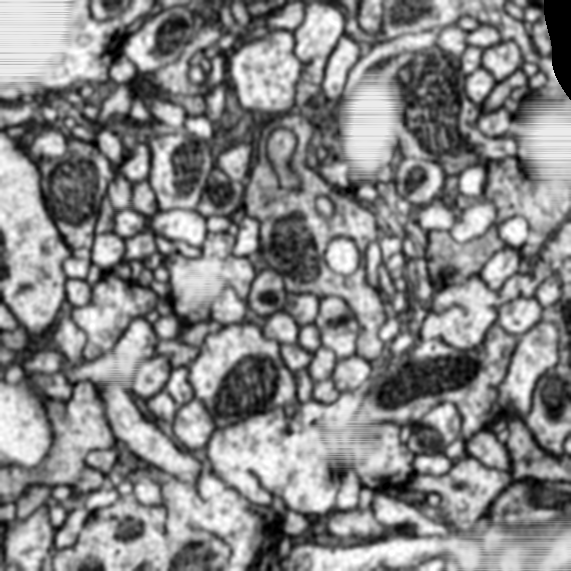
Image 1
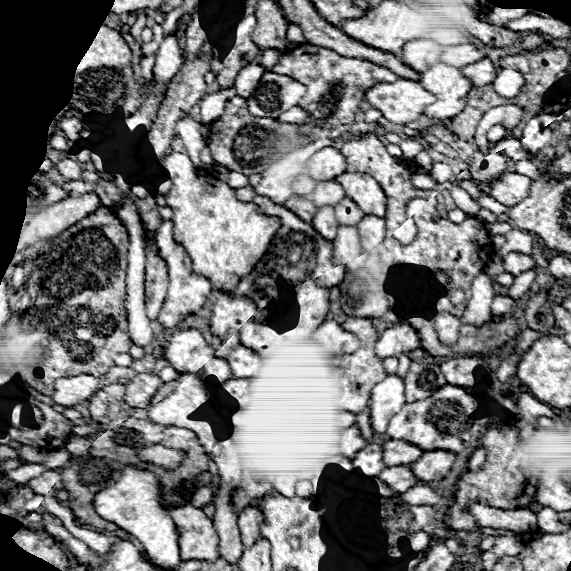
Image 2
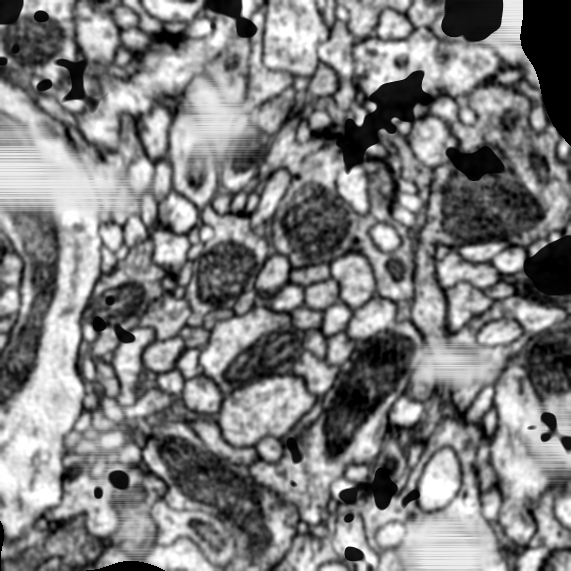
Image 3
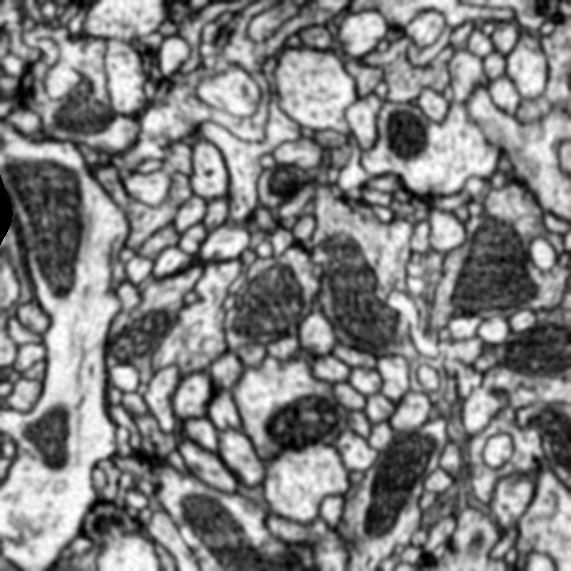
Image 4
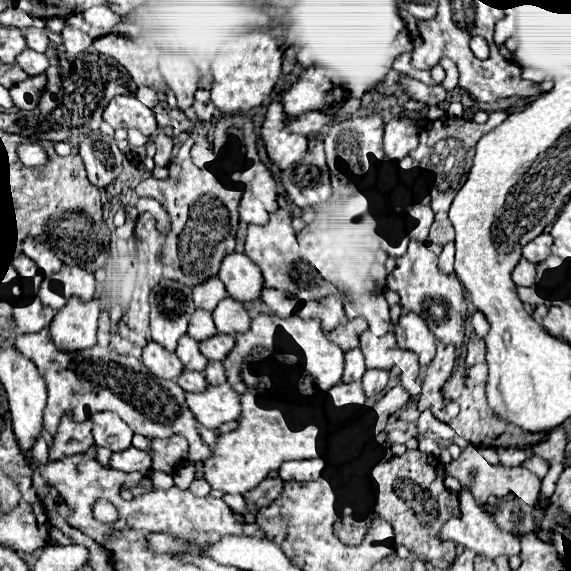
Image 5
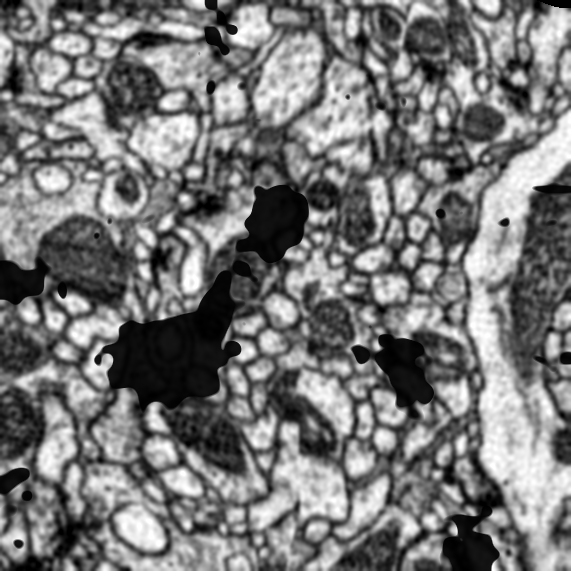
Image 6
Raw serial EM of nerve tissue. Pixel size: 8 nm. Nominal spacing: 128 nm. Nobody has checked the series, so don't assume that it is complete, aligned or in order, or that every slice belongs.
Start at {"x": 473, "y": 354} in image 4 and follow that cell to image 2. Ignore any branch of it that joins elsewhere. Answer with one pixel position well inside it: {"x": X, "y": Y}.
{"x": 449, "y": 86}

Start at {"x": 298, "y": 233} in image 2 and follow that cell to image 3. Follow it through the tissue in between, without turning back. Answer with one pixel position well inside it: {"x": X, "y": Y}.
{"x": 248, "y": 347}

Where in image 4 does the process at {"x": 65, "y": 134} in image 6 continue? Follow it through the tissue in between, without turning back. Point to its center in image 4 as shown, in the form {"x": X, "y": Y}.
{"x": 425, "y": 158}

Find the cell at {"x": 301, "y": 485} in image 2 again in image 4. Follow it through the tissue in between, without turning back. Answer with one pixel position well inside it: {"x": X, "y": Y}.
{"x": 139, "y": 270}

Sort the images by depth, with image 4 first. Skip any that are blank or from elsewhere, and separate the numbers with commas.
4, 3, 6, 5, 1, 2

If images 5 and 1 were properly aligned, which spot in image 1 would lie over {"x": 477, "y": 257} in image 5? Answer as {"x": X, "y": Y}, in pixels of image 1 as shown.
{"x": 43, "y": 298}

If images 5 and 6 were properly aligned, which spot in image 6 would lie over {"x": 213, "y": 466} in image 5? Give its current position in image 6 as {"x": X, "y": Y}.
{"x": 256, "y": 500}

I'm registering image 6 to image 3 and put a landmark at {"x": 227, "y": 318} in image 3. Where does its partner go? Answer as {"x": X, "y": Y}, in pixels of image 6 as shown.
{"x": 327, "y": 375}

